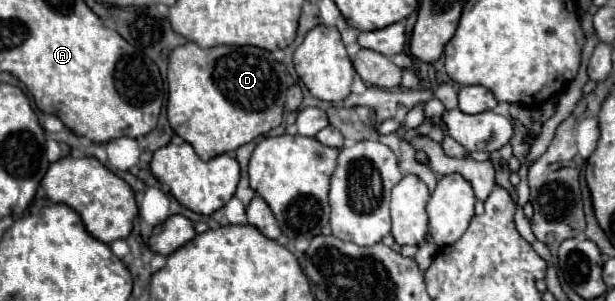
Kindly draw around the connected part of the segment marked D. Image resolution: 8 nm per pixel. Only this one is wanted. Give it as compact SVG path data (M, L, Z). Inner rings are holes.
M186 43L182 47L176 47L170 55L170 61L168 61L168 105L166 105L168 121L170 121L170 127L174 129L174 133L178 137L182 137L186 143L190 143L194 147L194 151L198 153L198 157L204 159L204 161L208 161L216 155L234 151L234 149L254 141L256 137L268 133L270 129L278 127L282 123L284 101L286 101L286 73L282 69L282 65L272 57L270 51L264 51L264 49L258 49L258 47L210 47L210 49L202 49L196 43Z

